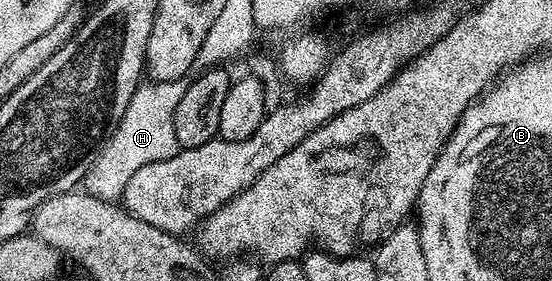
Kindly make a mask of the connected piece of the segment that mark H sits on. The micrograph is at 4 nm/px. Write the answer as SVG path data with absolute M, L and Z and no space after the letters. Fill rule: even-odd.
M175 79L169 83L141 82L128 102L124 118L106 140L106 146L94 167L96 179L88 177L83 180L82 187L87 194L107 203L123 200L130 177L134 177L142 165L150 165L176 154L178 144L174 137L172 114L174 109L178 109L178 101L182 101L182 93L186 93L187 88L188 83L184 79Z

